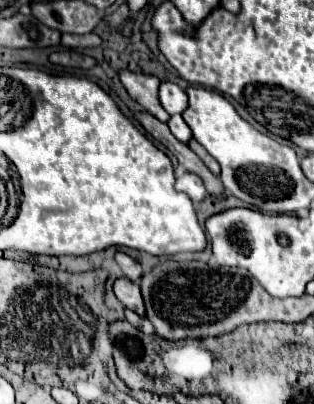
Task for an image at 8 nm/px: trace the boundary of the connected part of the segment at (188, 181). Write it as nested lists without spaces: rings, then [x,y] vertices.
[[[183,172],[183,174],[177,178],[175,188],[177,188],[179,192],[187,194],[193,202],[201,202],[201,200],[205,200],[205,196],[207,196],[207,190],[205,190],[203,182],[201,182],[195,174],[191,174],[191,172]]]

